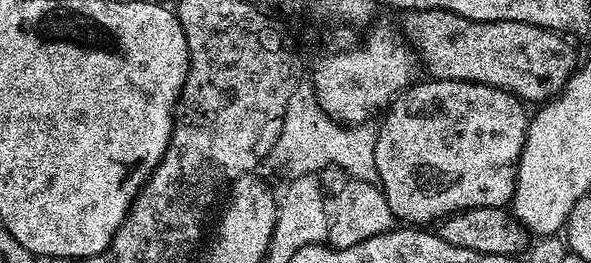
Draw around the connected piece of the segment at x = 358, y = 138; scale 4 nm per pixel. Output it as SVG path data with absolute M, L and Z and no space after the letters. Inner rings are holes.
M301 85L286 105L278 155L280 151L281 157L284 158L284 167L289 171L287 174L292 177L305 173L320 173L323 172L323 167L338 167L345 176L351 177L354 169L350 169L350 165L354 167L362 163L360 151L370 149L370 155L374 155L379 132L379 126L372 121L357 125L334 122L316 100L315 90L311 86Z

